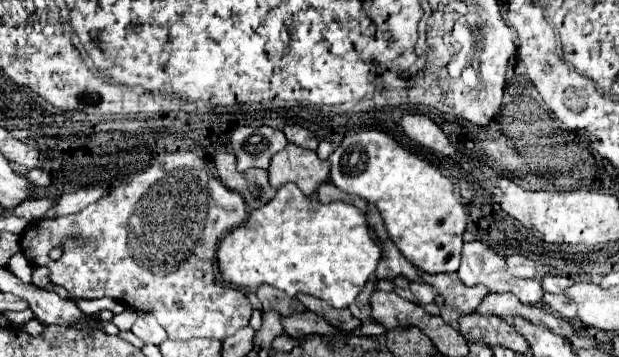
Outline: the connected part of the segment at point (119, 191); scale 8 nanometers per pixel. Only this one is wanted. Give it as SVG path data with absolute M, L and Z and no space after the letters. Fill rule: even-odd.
M178 150L178 152L172 152L172 154L166 154L162 158L156 160L154 166L150 166L148 170L144 170L142 174L134 176L130 182L126 184L120 184L116 186L108 196L102 196L102 200L90 204L88 208L76 212L76 214L68 214L68 216L60 216L60 218L42 218L40 222L36 224L28 224L28 228L24 230L22 234L22 240L20 240L20 246L22 246L22 252L24 256L36 264L36 266L48 266L50 268L50 278L54 284L66 288L70 292L70 296L76 296L76 298L114 298L134 310L150 310L158 316L158 322L160 326L168 332L168 338L170 340L188 340L188 338L216 338L216 340L224 340L226 336L232 336L236 330L248 326L250 322L250 314L252 314L252 306L248 302L248 298L244 294L240 294L238 290L234 288L226 288L222 286L218 280L216 280L216 274L214 274L214 266L216 266L216 250L218 250L218 244L220 240L232 232L234 228L242 226L246 222L246 204L242 200L240 194L228 190L206 166L206 162L190 152L190 150ZM72 234L82 234L84 238L90 238L90 242L86 246L78 246L76 242L64 242L68 236ZM56 246L62 246L62 256L58 260L52 260L50 258L50 250L56 248Z

